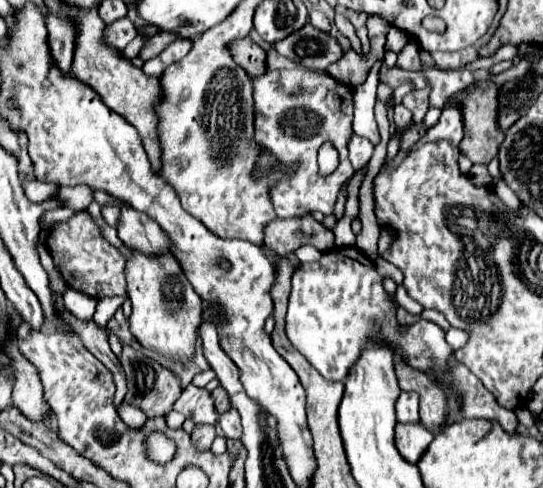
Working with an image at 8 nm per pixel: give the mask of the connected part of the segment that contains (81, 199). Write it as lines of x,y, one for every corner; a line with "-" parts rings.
76,185
76,187
70,187
70,189
62,189
60,187
60,193
58,197
62,197
66,201
66,205
70,205
72,209
76,211
86,211
88,205
92,203
92,189
86,187
86,185

